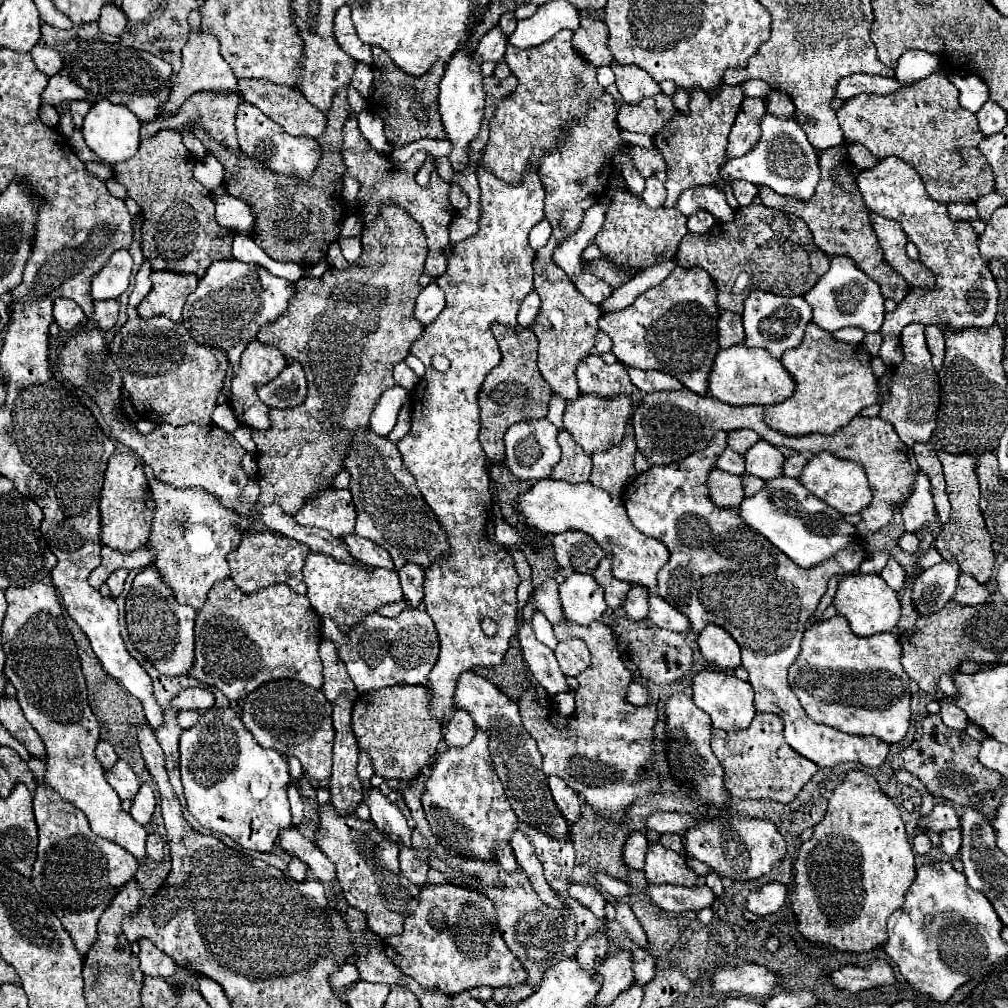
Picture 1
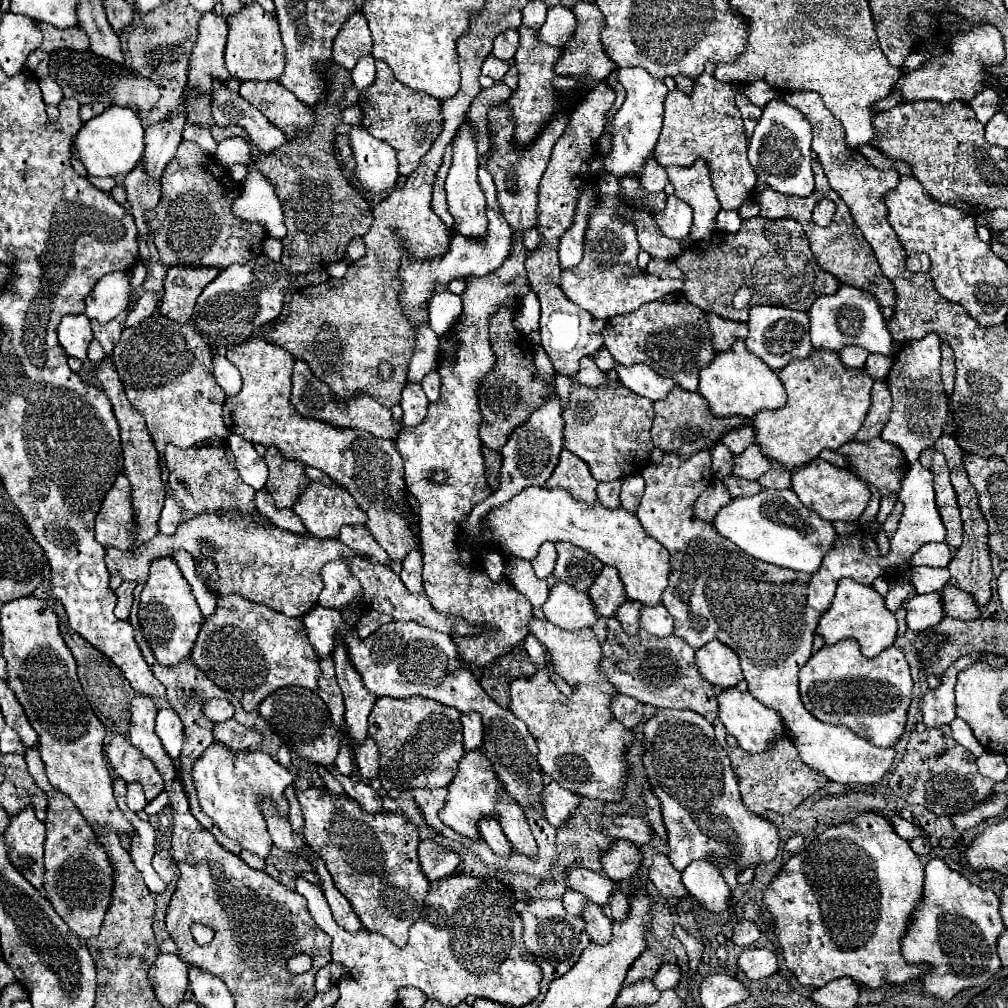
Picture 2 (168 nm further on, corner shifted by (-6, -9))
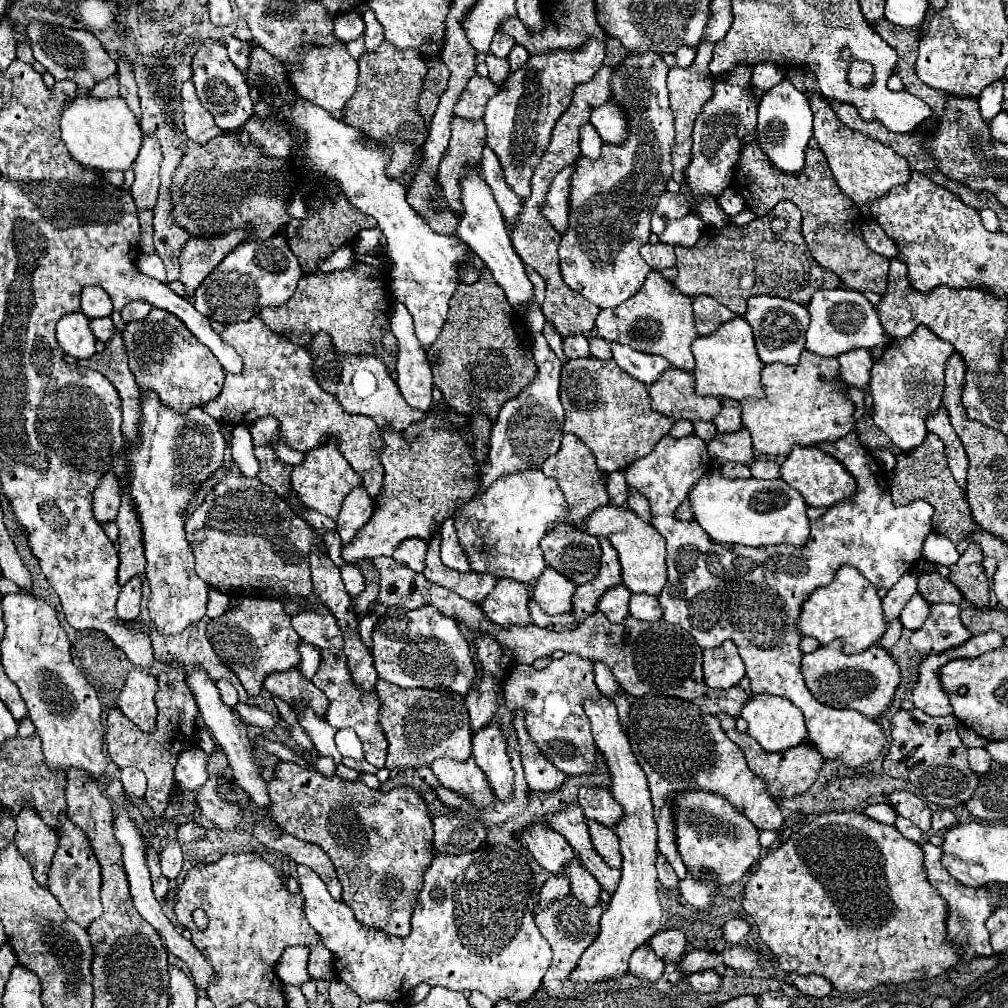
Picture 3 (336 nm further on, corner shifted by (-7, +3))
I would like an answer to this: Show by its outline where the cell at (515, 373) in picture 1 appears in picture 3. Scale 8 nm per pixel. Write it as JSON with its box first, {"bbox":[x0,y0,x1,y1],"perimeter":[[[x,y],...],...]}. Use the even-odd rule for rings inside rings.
{"bbox":[427,268,537,422],"perimeter":[[[487,268],[481,270],[477,282],[457,286],[449,302],[449,316],[433,348],[429,348],[427,358],[433,370],[433,384],[443,392],[443,400],[459,414],[485,414],[491,422],[497,420],[501,406],[517,396],[517,392],[521,392],[537,374],[531,356],[531,332],[525,320],[511,308],[503,288],[493,280],[493,274]]]}

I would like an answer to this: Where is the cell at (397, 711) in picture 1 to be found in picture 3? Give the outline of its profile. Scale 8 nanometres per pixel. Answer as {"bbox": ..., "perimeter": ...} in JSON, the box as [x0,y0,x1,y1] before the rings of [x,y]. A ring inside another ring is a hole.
{"bbox":[377,682,471,770],"perimeter":[[[377,682],[377,696],[381,700],[381,730],[389,742],[387,762],[389,770],[409,770],[419,766],[431,766],[437,758],[451,758],[465,762],[471,756],[471,730],[465,700],[455,692],[439,692],[413,688],[403,690],[391,682]]]}

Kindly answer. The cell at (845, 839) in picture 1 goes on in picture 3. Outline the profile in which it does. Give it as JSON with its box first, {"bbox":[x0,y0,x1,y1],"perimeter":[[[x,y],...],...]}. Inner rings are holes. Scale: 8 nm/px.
{"bbox":[743,812,959,992],"perimeter":[[[831,812],[817,816],[811,824],[805,824],[797,832],[791,834],[787,842],[783,842],[775,852],[769,852],[755,874],[749,878],[745,886],[745,896],[743,896],[743,908],[747,914],[751,914],[761,940],[769,946],[769,950],[775,954],[779,960],[781,968],[787,972],[795,974],[819,974],[825,976],[837,992],[859,992],[859,990],[873,990],[879,984],[899,984],[899,982],[909,982],[909,980],[927,980],[935,978],[949,968],[953,968],[959,962],[959,950],[955,950],[947,942],[947,932],[945,932],[945,916],[947,916],[947,904],[939,896],[939,892],[929,884],[927,872],[923,866],[923,850],[917,842],[907,840],[897,832],[895,826],[885,826],[873,818],[869,818],[863,812]]]}

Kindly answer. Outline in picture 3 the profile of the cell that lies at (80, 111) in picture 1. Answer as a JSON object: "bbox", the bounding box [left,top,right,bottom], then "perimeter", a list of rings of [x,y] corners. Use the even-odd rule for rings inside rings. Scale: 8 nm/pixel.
{"bbox":[89,76,119,98],"perimeter":[[[111,76],[107,82],[103,80],[101,84],[97,84],[89,96],[95,96],[95,98],[109,98],[109,96],[119,96],[119,82],[117,82],[117,76]]]}

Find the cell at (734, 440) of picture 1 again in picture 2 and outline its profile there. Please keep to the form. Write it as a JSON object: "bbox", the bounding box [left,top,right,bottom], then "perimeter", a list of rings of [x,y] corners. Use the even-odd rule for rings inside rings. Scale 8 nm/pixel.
{"bbox":[720,422,754,454],"perimeter":[[[744,422],[742,428],[734,428],[730,432],[724,432],[724,436],[720,440],[728,446],[728,450],[732,454],[744,452],[754,442],[754,428],[750,422]]]}

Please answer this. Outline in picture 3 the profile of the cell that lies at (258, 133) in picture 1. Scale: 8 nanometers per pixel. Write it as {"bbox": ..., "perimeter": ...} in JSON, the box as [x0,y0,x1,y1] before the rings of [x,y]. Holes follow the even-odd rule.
{"bbox":[191,40,253,132],"perimeter":[[[207,40],[205,44],[201,44],[201,48],[193,56],[191,68],[193,68],[193,84],[197,90],[197,96],[201,104],[213,114],[215,124],[221,130],[235,132],[253,116],[253,100],[251,100],[251,90],[247,86],[247,80],[243,72],[233,66],[221,42]]]}

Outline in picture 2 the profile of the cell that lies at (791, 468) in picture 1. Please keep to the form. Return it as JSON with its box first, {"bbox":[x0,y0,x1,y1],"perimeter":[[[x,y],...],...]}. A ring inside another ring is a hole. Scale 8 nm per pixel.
{"bbox":[758,468,792,490],"perimeter":[[[770,468],[764,476],[760,476],[758,484],[762,488],[784,490],[784,488],[790,488],[790,478],[792,478],[790,470],[786,470],[786,468]]]}

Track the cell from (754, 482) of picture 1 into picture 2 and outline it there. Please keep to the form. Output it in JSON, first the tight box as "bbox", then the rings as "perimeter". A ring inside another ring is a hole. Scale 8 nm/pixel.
{"bbox":[722,476,762,498],"perimeter":[[[726,476],[722,478],[722,484],[728,488],[728,492],[736,498],[736,496],[752,496],[756,492],[762,490],[762,486],[758,482],[748,482],[744,478],[736,478],[736,476]]]}

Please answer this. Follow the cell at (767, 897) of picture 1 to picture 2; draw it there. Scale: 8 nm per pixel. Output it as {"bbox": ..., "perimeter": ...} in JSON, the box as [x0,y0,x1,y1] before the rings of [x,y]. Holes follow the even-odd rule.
{"bbox":[732,920,760,948],"perimeter":[[[750,920],[738,922],[734,928],[734,934],[732,934],[732,942],[742,948],[754,944],[758,938],[760,938],[760,928],[756,922],[750,922]]]}

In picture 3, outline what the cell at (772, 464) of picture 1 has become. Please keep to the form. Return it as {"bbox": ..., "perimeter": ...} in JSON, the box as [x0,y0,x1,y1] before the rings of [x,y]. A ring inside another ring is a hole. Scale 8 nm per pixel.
{"bbox":[707,430,755,464],"perimeter":[[[749,430],[733,432],[733,434],[721,434],[717,440],[707,444],[709,454],[719,462],[739,462],[739,464],[751,464],[755,462],[755,450],[751,444]]]}

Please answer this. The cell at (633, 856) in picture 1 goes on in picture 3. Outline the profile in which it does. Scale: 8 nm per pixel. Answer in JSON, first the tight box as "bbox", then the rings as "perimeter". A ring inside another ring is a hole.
{"bbox":[587,820,621,868],"perimeter":[[[589,820],[587,826],[589,826],[593,846],[603,856],[603,860],[613,868],[621,868],[621,852],[619,852],[617,834],[611,828],[607,828],[603,824],[597,824],[595,820]]]}

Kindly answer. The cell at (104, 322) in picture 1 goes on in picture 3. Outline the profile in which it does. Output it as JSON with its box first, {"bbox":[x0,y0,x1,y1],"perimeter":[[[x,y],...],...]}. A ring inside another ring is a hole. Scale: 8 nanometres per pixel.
{"bbox":[89,316,115,342],"perimeter":[[[109,316],[107,318],[93,318],[89,326],[91,326],[95,338],[101,340],[101,342],[111,340],[113,334],[115,334],[115,324],[113,324],[113,320]]]}

